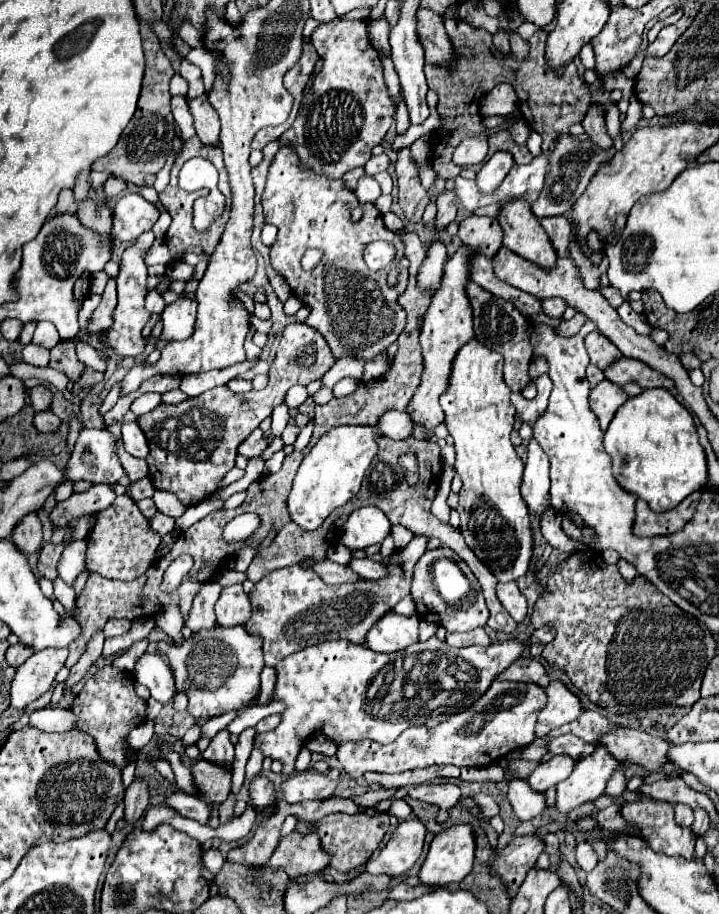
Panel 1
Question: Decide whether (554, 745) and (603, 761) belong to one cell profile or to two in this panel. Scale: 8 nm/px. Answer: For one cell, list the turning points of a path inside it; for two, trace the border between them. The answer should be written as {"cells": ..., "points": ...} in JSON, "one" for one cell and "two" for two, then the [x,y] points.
{"cells":"two","points":[[576,761],[580,760],[582,757],[587,757],[589,756],[589,754],[592,754],[595,751],[596,743]]}

